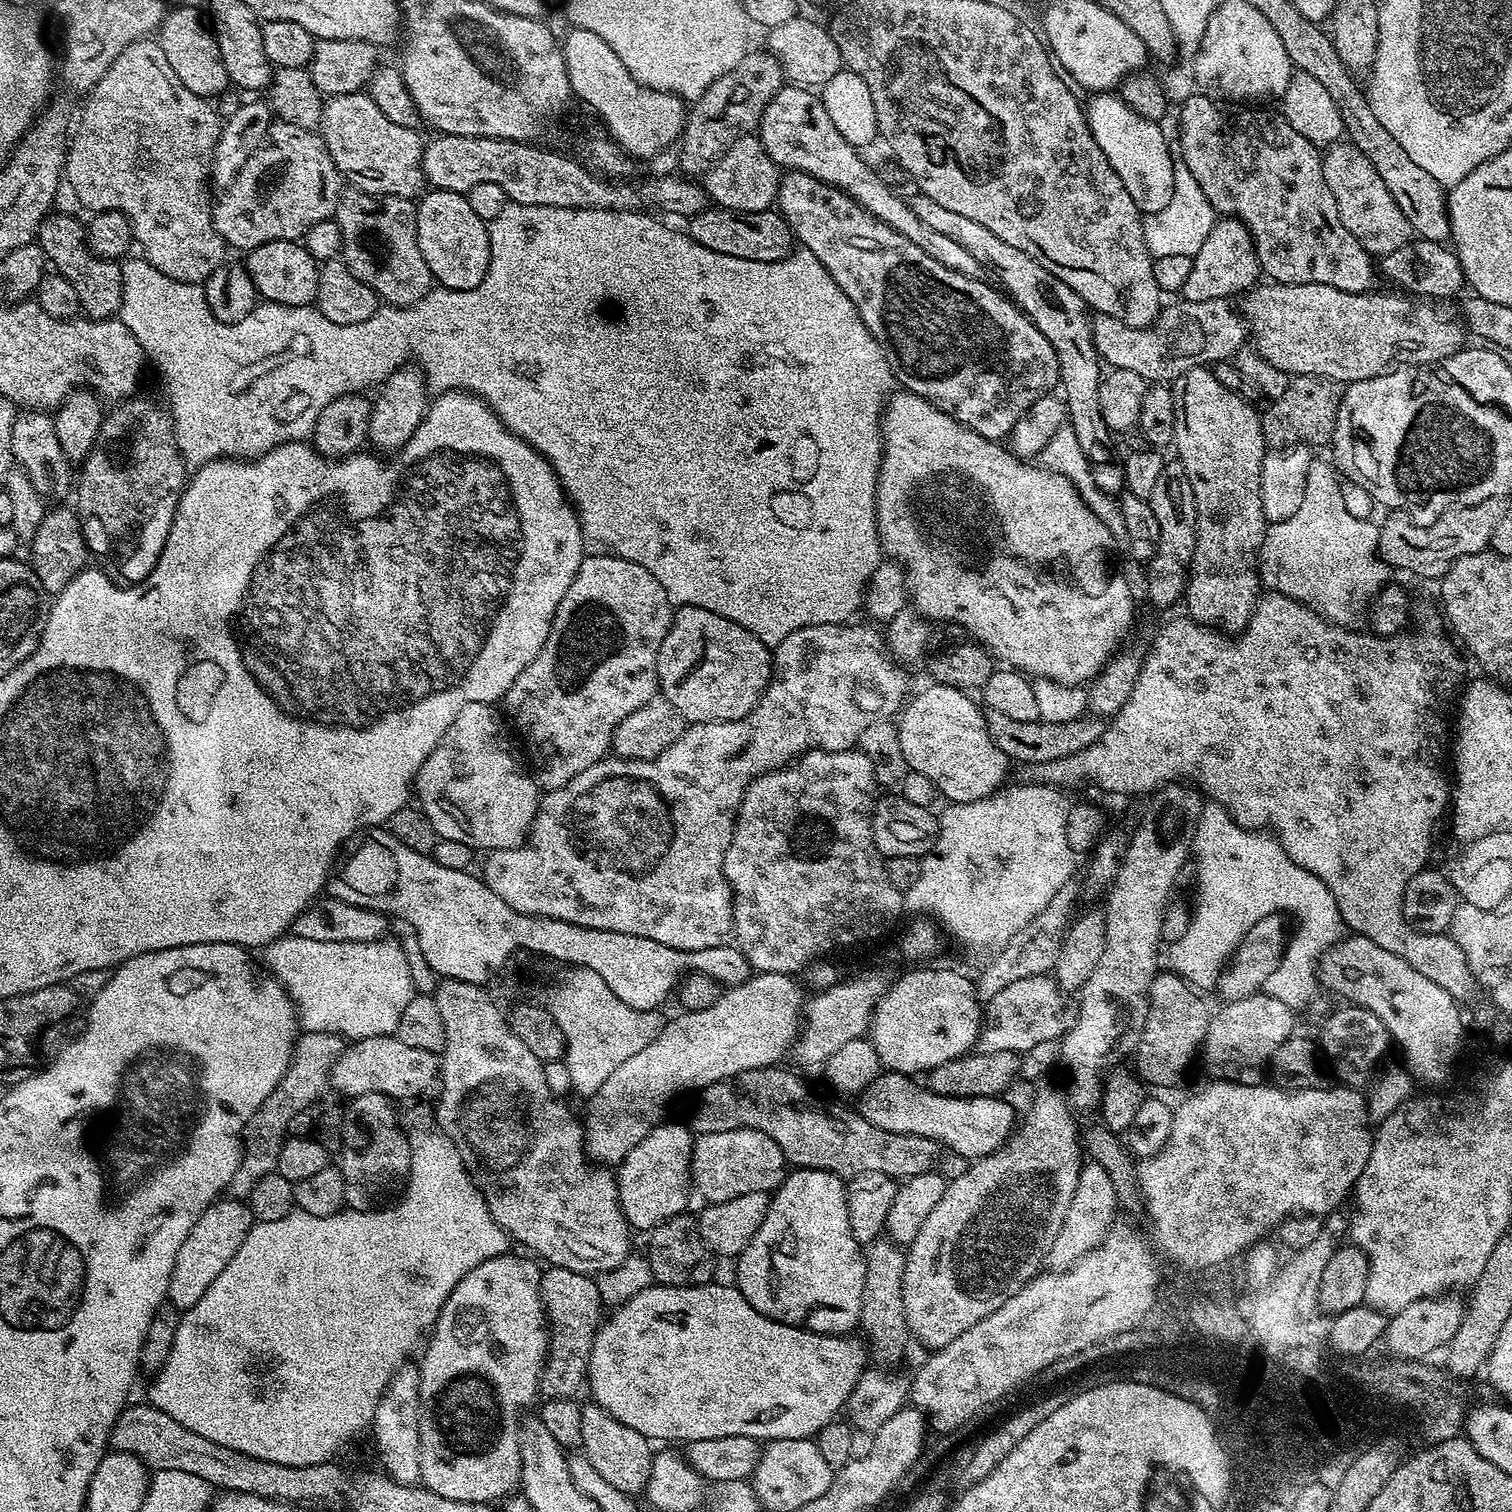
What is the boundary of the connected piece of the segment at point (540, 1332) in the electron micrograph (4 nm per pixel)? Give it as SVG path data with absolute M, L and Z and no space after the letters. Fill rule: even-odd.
M512 1255L495 1256L482 1262L482 1266L474 1266L474 1270L470 1270L470 1274L466 1274L462 1278L462 1282L458 1282L458 1286L454 1286L450 1298L446 1298L446 1302L440 1307L440 1317L427 1337L427 1340L429 1339L428 1349L425 1350L424 1357L418 1360L420 1372L420 1381L418 1382L420 1478L423 1487L428 1488L434 1494L442 1494L442 1498L454 1498L454 1502L474 1502L475 1504L500 1502L520 1482L520 1425L522 1423L520 1411L530 1407L532 1399L537 1399L540 1391L540 1374L549 1354L550 1327L548 1316L544 1310L544 1302L540 1297L541 1265L527 1255L524 1255L525 1257Z

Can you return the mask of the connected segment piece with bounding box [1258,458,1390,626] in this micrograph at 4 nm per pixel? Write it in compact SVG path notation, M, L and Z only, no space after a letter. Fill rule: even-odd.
M1313 459L1306 473L1306 490L1305 498L1302 501L1302 506L1290 518L1285 521L1278 521L1276 523L1269 523L1264 533L1264 545L1260 547L1260 555L1258 557L1258 575L1265 585L1274 592L1280 592L1284 596L1288 596L1291 600L1298 600L1301 604L1312 609L1313 612L1319 614L1323 619L1338 624L1341 626L1355 625L1355 620L1359 618L1363 608L1364 611L1375 600L1381 588L1390 580L1390 569L1383 560L1380 559L1379 552L1376 551L1378 546L1378 538L1380 537L1380 529L1371 519L1363 520L1362 518L1354 518L1353 515L1347 512L1345 503L1342 502L1342 480L1338 475L1337 469L1333 467L1327 459L1318 460Z

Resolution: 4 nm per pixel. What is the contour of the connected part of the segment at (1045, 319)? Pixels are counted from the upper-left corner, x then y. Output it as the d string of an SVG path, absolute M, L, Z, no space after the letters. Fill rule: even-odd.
M916 194L910 200L914 214L926 226L947 234L958 246L964 247L989 273L996 276L995 283L1011 298L1012 302L1032 321L1042 334L1054 346L1060 363L1060 383L1062 399L1067 405L1067 423L1074 430L1074 438L1078 438L1078 446L1082 446L1082 454L1092 466L1092 477L1096 488L1104 492L1119 493L1124 488L1124 466L1116 460L1116 448L1112 445L1113 433L1106 426L1106 418L1102 418L1100 409L1100 381L1102 379L1102 361L1092 341L1092 325L1090 309L1062 278L1054 278L1046 266L1038 266L1030 254L1022 254L1022 250L1002 242L998 234L986 230L974 218L965 218L954 210L946 210L946 206L938 206L934 198Z

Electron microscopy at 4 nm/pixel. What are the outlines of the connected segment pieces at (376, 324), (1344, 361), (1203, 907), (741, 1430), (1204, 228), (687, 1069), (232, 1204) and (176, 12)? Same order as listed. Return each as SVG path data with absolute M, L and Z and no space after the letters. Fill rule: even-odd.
M508 203L498 214L498 218L487 221L488 237L490 238L490 266L486 270L486 278L478 286L474 286L465 292L453 292L445 290L439 286L433 287L418 302L414 302L411 308L394 308L391 306L381 306L366 322L358 322L350 326L342 326L338 322L330 322L321 314L315 306L282 306L281 304L269 304L267 302L257 303L256 308L246 318L242 318L233 324L224 324L210 310L210 306L204 297L204 289L200 284L183 284L166 274L155 270L148 272L136 272L130 276L130 286L125 287L124 302L122 311L118 319L132 331L134 338L144 348L147 359L156 364L160 364L160 372L164 375L164 384L168 387L168 404L172 417L172 430L176 433L176 445L180 451L180 457L185 465L199 466L209 464L212 460L221 458L235 458L238 460L255 460L258 456L264 456L271 448L276 448L280 444L291 444L293 442L304 442L311 437L314 430L314 422L318 422L318 414L334 398L345 396L351 392L363 393L364 388L375 389L384 383L384 379L390 374L394 374L400 368L405 367L412 359L418 365L419 371L424 373L424 383L433 393L450 392L459 390L471 392L473 396L480 397L493 414L508 427L509 432L516 436L521 436L529 446L535 450L539 456L548 459L548 464L556 472L560 480L560 487L564 489L564 495L576 509L576 516L580 520L580 529L584 532L589 541L601 540L605 544L605 549L611 550L615 555L626 558L630 562L638 562L638 566L646 566L650 574L662 584L662 590L666 590L668 601L674 606L685 608L686 606L698 606L702 610L710 610L710 614L722 614L722 618L730 618L730 622L738 622L754 638L758 638L762 643L775 646L781 644L794 630L802 630L806 626L822 626L823 624L846 624L853 619L852 616L861 611L864 603L864 590L868 585L868 580L875 572L875 568L882 561L882 549L880 546L880 534L876 531L876 476L880 472L880 458L882 455L882 433L880 422L885 403L893 391L894 377L892 374L892 364L887 356L880 349L880 344L866 330L858 310L842 294L842 290L834 278L802 246L797 247L786 258L778 262L750 262L746 258L730 258L730 254L718 254L714 250L706 250L698 242L694 242L687 231L676 228L667 228L664 224L659 224L655 220L655 215L647 211L615 212L614 209L562 209L561 206L534 206Z
M1264 282L1259 286L1251 289L1243 297L1244 308L1242 304L1242 315L1246 321L1246 328L1249 333L1256 335L1254 347L1257 352L1262 354L1262 358L1266 358L1266 362L1270 362L1270 366L1274 366L1278 370L1287 372L1289 377L1297 376L1325 376L1331 380L1339 380L1341 382L1351 382L1353 380L1369 380L1370 378L1378 378L1390 374L1399 368L1410 368L1414 364L1433 364L1442 358L1446 358L1450 354L1459 352L1465 347L1466 328L1459 319L1456 320L1452 316L1447 316L1440 308L1435 308L1435 303L1429 302L1424 298L1409 299L1407 295L1392 292L1376 292L1377 290L1369 290L1366 292L1343 292L1334 286L1322 286L1321 284L1306 285L1290 285L1277 284L1275 282Z
M1205 803L1196 822L1190 849L1194 864L1196 860L1196 909L1192 912L1192 921L1189 922L1188 929L1168 948L1171 971L1189 985L1204 984L1208 980L1208 971L1216 967L1219 969L1231 957L1242 942L1246 930L1250 930L1250 926L1262 922L1262 918L1267 916L1292 915L1296 919L1296 932L1294 928L1279 966L1274 970L1274 974L1270 974L1266 992L1267 995L1278 998L1278 1002L1282 1002L1288 1008L1299 1010L1307 1002L1308 995L1312 992L1312 984L1314 988L1314 965L1346 935L1344 919L1330 890L1314 874L1293 864L1275 836L1264 830L1245 830L1221 804Z
M709 1282L707 1284L685 1284L682 1288L675 1288L669 1284L656 1284L655 1286L644 1286L640 1292L630 1297L624 1304L620 1305L613 1311L612 1317L605 1319L601 1323L593 1338L593 1346L590 1350L588 1358L588 1369L586 1377L587 1391L592 1391L591 1399L606 1414L610 1414L618 1422L622 1422L622 1426L630 1426L630 1430L638 1430L638 1434L647 1436L649 1441L656 1440L684 1440L683 1442L691 1442L693 1440L701 1440L702 1438L730 1438L731 1436L749 1436L761 1442L771 1442L774 1440L806 1440L815 1437L816 1433L822 1430L822 1426L831 1424L833 1420L841 1415L842 1409L847 1405L850 1394L854 1390L854 1386L858 1382L860 1376L866 1370L866 1364L860 1356L856 1356L856 1352L852 1348L840 1348L841 1337L836 1334L813 1334L807 1327L797 1326L794 1324L783 1324L777 1320L771 1320L768 1316L763 1316L758 1310L754 1310L754 1306L750 1306L750 1302L746 1302L746 1298L742 1295L739 1288L728 1284L716 1284L717 1282Z
M1183 158L1172 161L1174 166L1174 194L1170 202L1160 211L1147 213L1143 217L1143 237L1148 252L1154 258L1186 254L1193 257L1205 242L1216 221L1216 213L1200 184L1192 176Z
M773 972L752 974L749 980L733 983L721 991L719 998L706 1010L694 1010L693 1012L681 1011L680 1016L665 1023L663 1030L643 1050L638 1050L602 1086L598 1086L596 1093L587 1101L588 1113L582 1116L584 1129L584 1151L588 1153L589 1160L601 1166L618 1166L665 1119L664 1111L668 1103L675 1096L683 1092L695 1093L703 1090L719 1080L728 1080L731 1076L737 1076L743 1072L749 1072L755 1068L771 1068L779 1065L784 1055L789 1055L790 1049L798 1039L798 1033L802 1027L802 1009L806 1004L806 995L795 984L791 975L783 976Z
M217 1198L208 1209L194 1222L190 1234L186 1234L186 1242L178 1250L178 1258L174 1258L174 1270L170 1274L170 1286L166 1297L167 1303L177 1310L187 1310L196 1305L198 1298L210 1290L214 1278L226 1270L226 1262L238 1254L238 1246L246 1238L246 1234L254 1223L252 1211L240 1198Z
M176 8L167 13L160 21L158 43L162 54L166 54L166 62L174 74L178 74L182 86L194 94L205 98L213 98L224 87L229 87L230 81L226 74L226 62L222 62L222 54L218 50L216 33L207 23L200 21L200 16L192 8Z

